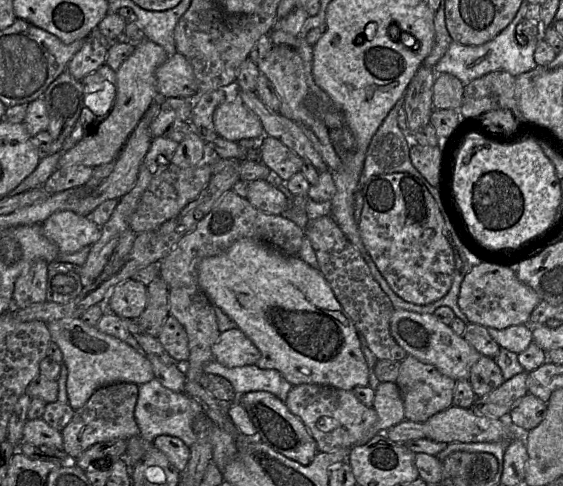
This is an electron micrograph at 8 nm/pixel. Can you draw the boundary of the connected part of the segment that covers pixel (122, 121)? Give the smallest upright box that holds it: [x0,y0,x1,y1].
[57,22,167,168]

